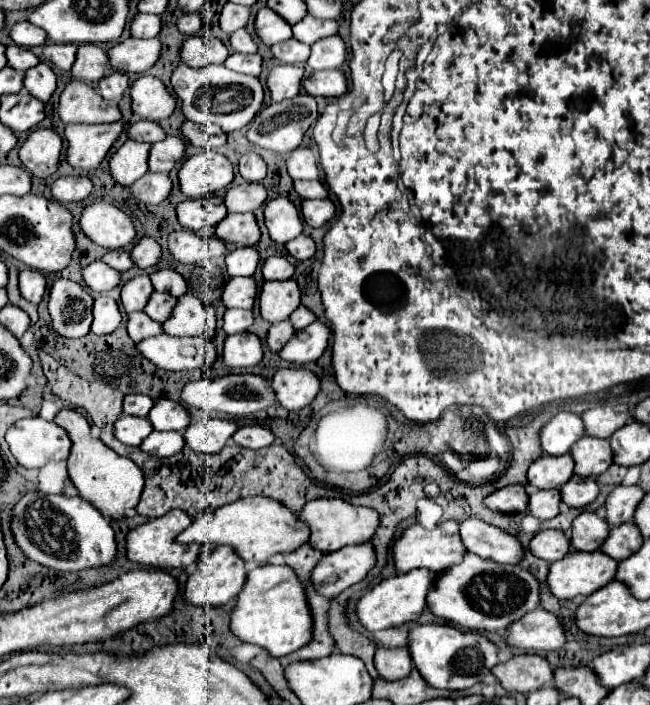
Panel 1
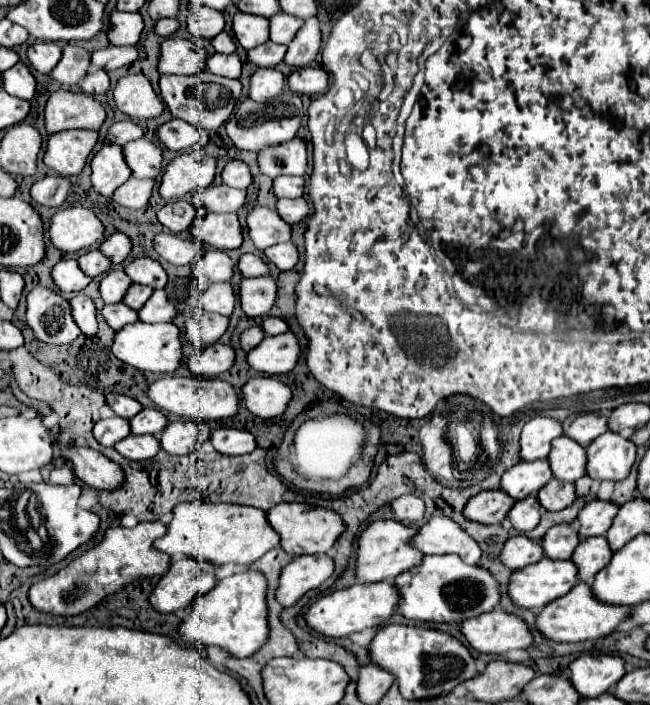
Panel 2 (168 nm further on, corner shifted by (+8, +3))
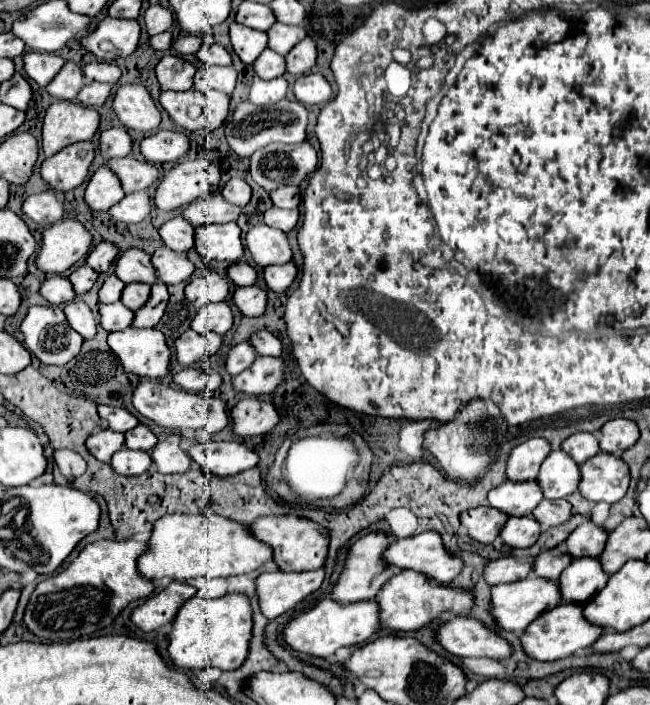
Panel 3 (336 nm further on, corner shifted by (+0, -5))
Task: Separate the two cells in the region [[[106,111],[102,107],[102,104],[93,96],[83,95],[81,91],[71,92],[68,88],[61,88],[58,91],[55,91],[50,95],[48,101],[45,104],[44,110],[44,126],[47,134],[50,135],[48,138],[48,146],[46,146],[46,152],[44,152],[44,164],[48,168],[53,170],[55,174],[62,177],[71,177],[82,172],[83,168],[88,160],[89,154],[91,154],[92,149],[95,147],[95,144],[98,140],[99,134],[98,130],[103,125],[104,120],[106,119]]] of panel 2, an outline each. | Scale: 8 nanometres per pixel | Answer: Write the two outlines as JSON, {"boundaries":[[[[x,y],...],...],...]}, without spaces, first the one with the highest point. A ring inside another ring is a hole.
{"boundaries":[[[[61,88],[46,101],[43,123],[49,135],[73,129],[98,131],[106,114],[102,104],[93,96]]],[[[88,129],[66,130],[50,135],[43,156],[44,164],[62,177],[80,174],[98,137],[98,131]]]]}

